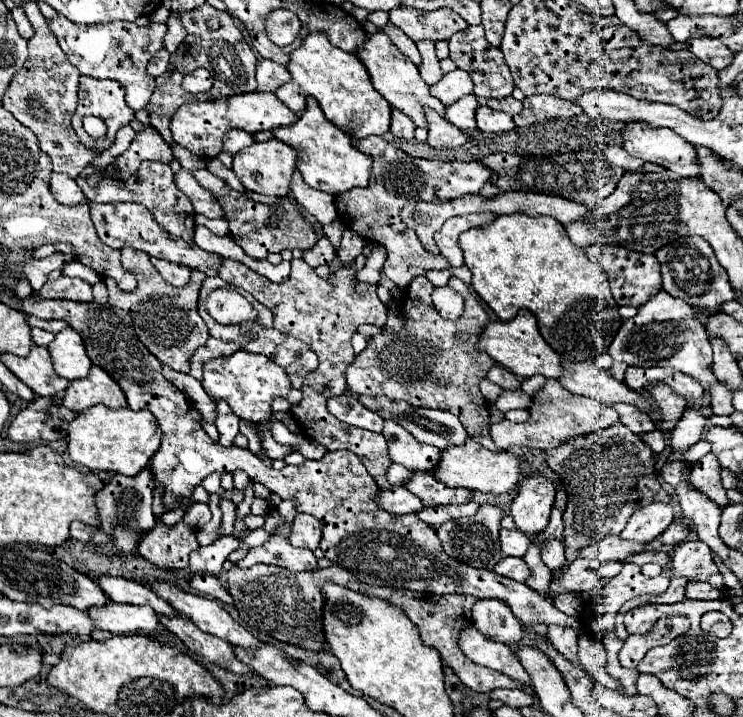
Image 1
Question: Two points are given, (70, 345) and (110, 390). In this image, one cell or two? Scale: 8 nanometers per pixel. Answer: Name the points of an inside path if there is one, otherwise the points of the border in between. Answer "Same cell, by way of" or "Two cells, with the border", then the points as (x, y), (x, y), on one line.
Two cells, with the border (71, 382), (75, 381), (76, 379), (83, 379), (84, 377), (87, 377), (87, 374), (90, 372), (90, 369), (92, 368), (93, 364)

